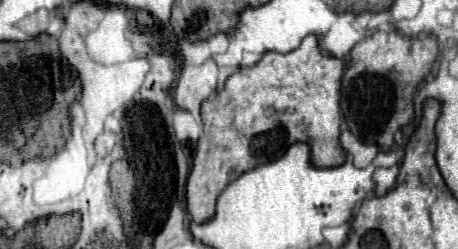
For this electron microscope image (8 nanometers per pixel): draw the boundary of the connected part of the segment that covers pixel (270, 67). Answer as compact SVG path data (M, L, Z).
M309 34L301 46L289 54L267 52L269 60L259 60L253 68L239 68L231 74L223 88L201 104L203 136L197 142L193 168L187 178L187 210L195 222L205 222L215 214L215 202L221 190L239 178L243 172L277 160L287 146L295 142L307 142L311 146L311 158L315 166L341 166L345 162L345 150L339 142L341 136L341 76L345 74L345 60L323 52L319 38Z

